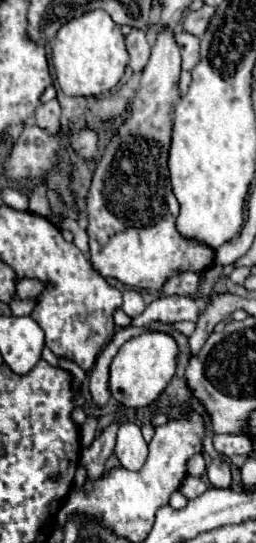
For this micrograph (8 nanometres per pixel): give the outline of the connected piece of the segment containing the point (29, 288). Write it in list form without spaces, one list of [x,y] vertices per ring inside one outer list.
[[[23,279],[17,283],[17,297],[25,299],[25,297],[37,297],[41,291],[45,289],[45,283],[39,279]]]

